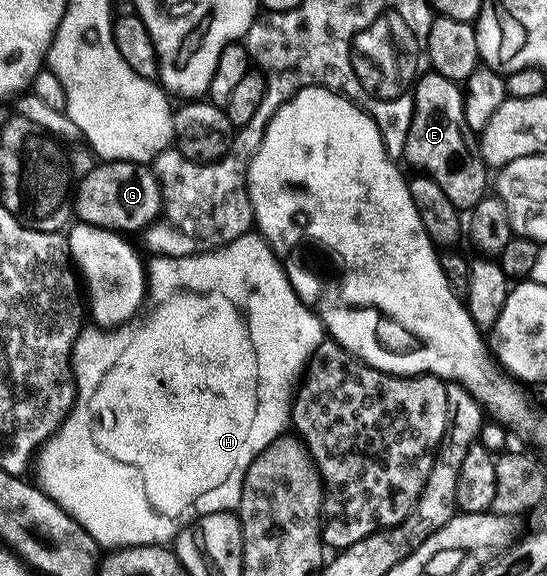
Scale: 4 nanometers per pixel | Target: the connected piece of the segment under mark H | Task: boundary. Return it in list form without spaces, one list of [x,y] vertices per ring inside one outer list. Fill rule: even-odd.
[[[249,234],[234,238],[228,244],[221,244],[215,250],[201,250],[195,256],[157,256],[153,255],[146,264],[146,304],[139,314],[132,316],[124,323],[118,323],[115,326],[89,326],[81,327],[80,332],[76,335],[76,341],[72,347],[72,374],[76,377],[76,401],[72,403],[72,409],[68,411],[68,415],[57,425],[55,432],[40,445],[34,457],[34,472],[36,468],[35,483],[53,500],[59,508],[66,514],[70,514],[70,518],[74,518],[81,526],[83,526],[93,538],[96,539],[97,545],[108,547],[108,550],[119,550],[121,548],[136,548],[140,544],[158,544],[167,545],[173,541],[189,524],[193,523],[197,518],[210,514],[211,512],[224,512],[232,510],[239,505],[240,495],[242,494],[242,486],[246,478],[246,470],[250,466],[252,459],[258,454],[262,454],[262,450],[266,450],[266,446],[270,446],[270,442],[274,442],[280,436],[285,435],[286,429],[289,427],[292,419],[292,402],[294,393],[304,375],[304,369],[308,367],[308,360],[314,354],[314,350],[318,350],[318,346],[323,344],[326,339],[324,325],[320,322],[320,317],[312,311],[309,305],[300,299],[296,289],[292,287],[291,279],[284,270],[283,263],[279,256],[273,252],[272,247],[267,240],[259,234]]]

